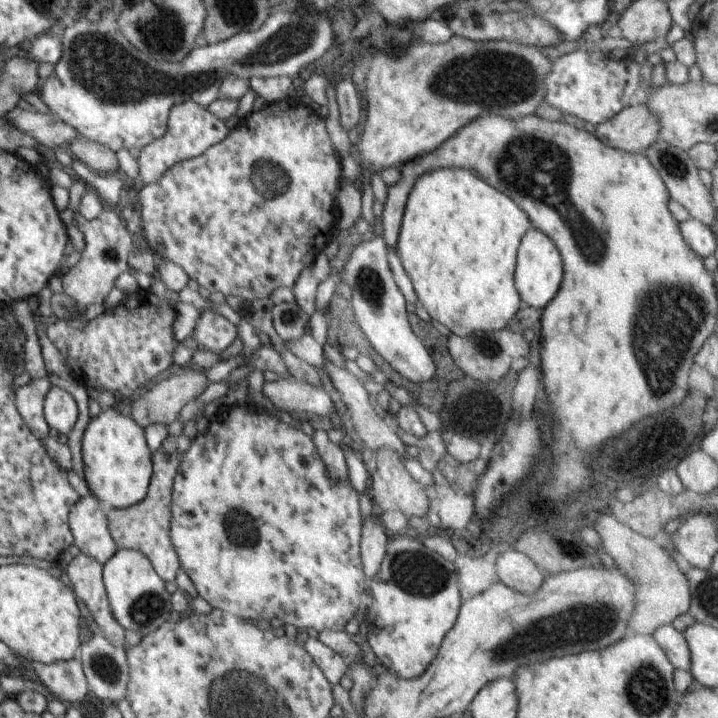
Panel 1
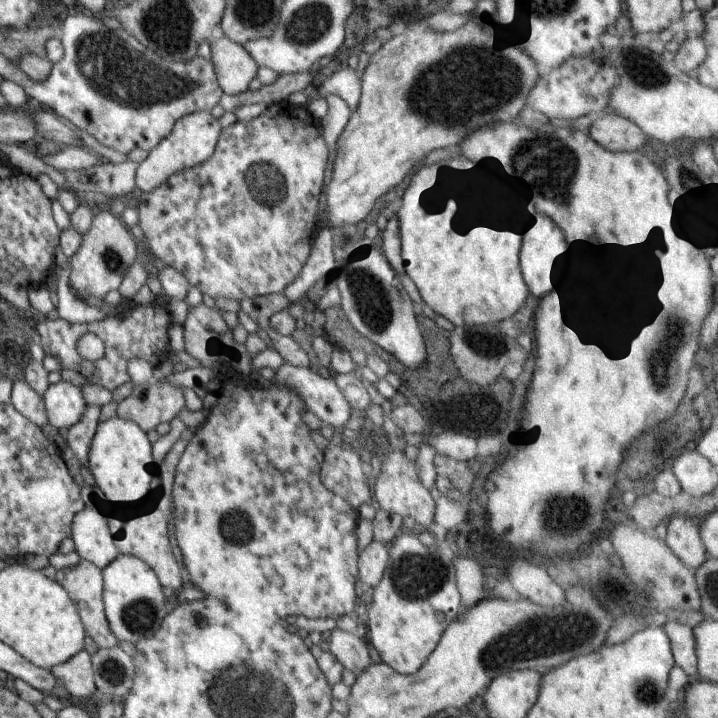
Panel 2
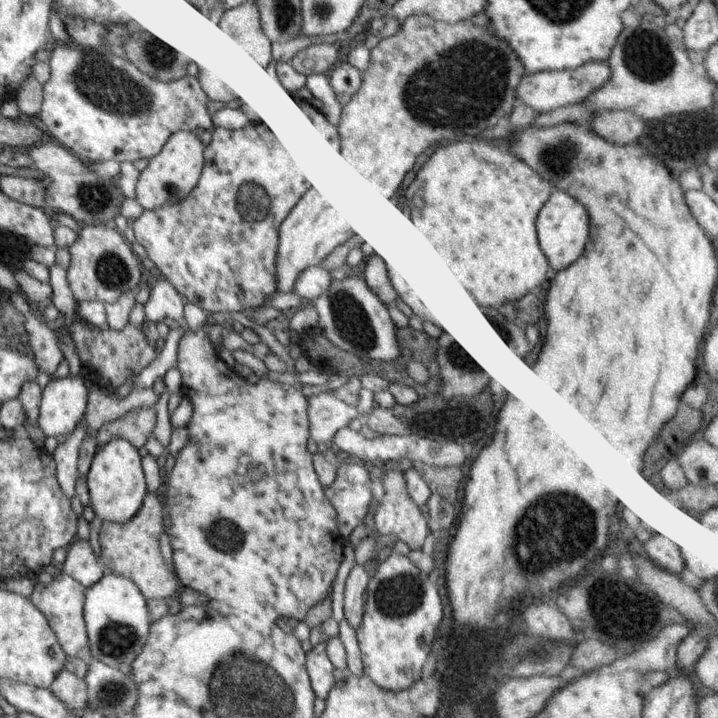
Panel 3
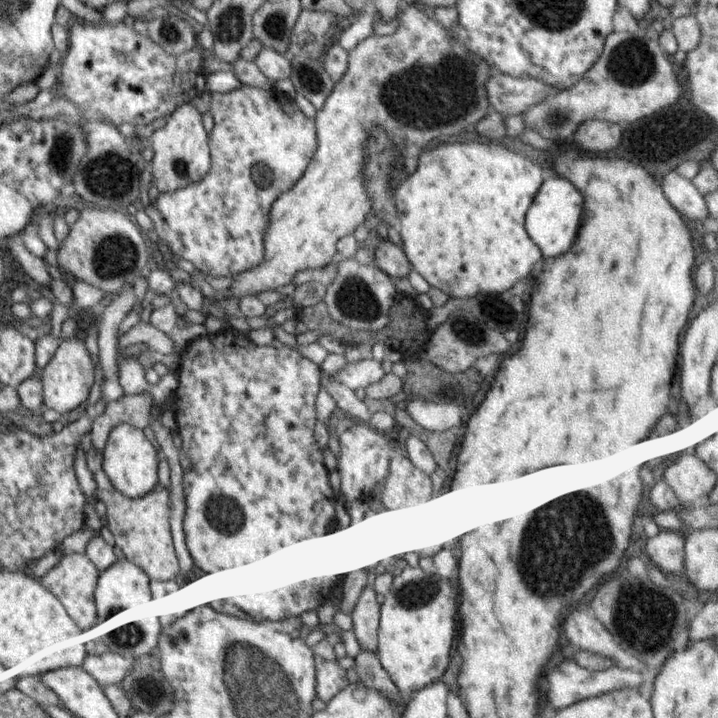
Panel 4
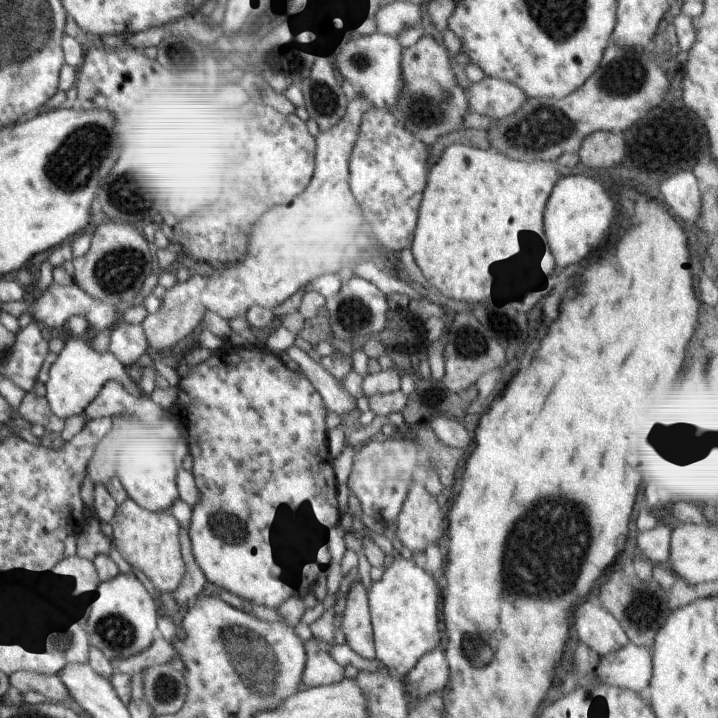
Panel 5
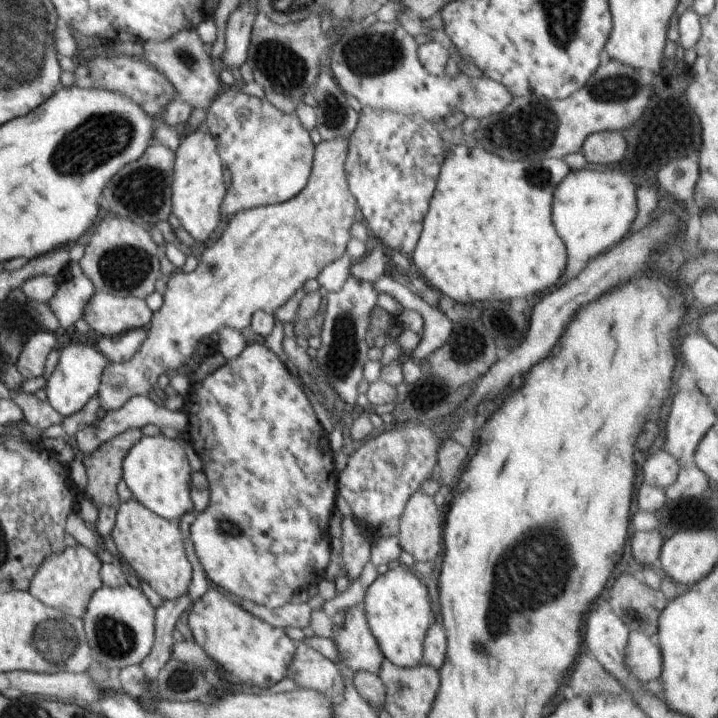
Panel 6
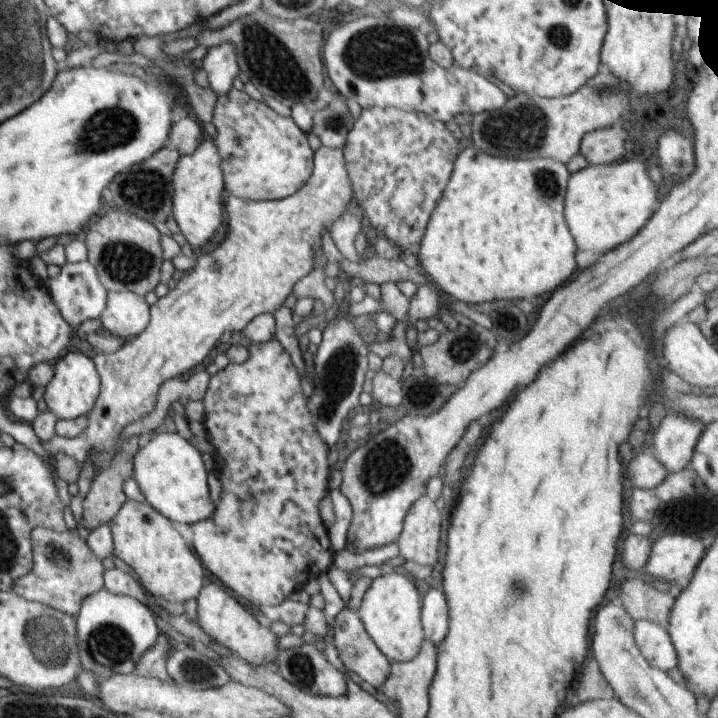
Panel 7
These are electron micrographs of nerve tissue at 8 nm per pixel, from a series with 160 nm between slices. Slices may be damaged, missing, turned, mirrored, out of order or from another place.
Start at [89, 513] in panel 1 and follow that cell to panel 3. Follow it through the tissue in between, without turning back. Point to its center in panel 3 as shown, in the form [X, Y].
[81, 564]

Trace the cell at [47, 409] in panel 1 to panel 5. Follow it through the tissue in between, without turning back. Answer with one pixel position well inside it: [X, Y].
[80, 373]

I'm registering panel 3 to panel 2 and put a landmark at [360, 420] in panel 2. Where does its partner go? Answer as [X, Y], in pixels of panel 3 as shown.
[349, 432]

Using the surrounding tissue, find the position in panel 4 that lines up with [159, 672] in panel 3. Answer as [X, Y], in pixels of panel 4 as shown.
[172, 667]

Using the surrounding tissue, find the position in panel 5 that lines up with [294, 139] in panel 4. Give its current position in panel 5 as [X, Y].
[300, 154]

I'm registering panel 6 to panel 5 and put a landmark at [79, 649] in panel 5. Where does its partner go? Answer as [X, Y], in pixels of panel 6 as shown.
[79, 649]

